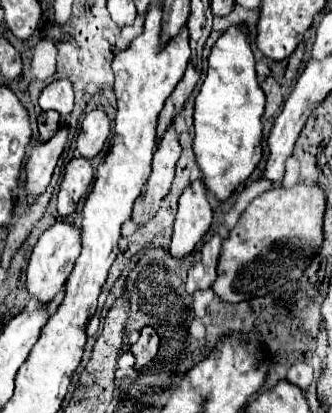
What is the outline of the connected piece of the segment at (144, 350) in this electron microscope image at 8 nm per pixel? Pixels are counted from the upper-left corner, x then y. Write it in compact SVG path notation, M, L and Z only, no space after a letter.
M143 327L139 341L135 345L131 345L131 351L135 357L135 367L137 369L145 367L157 355L157 349L159 349L159 335L155 333L153 327Z

